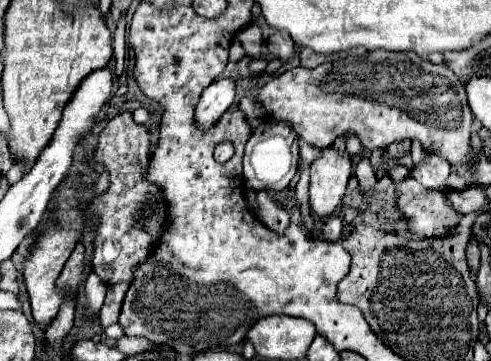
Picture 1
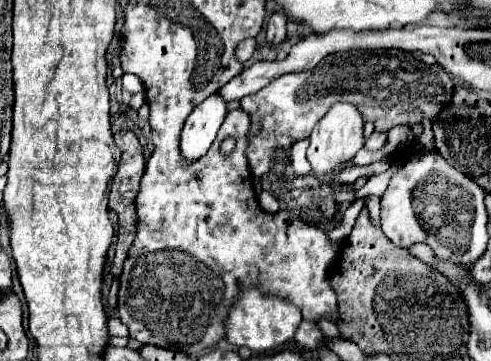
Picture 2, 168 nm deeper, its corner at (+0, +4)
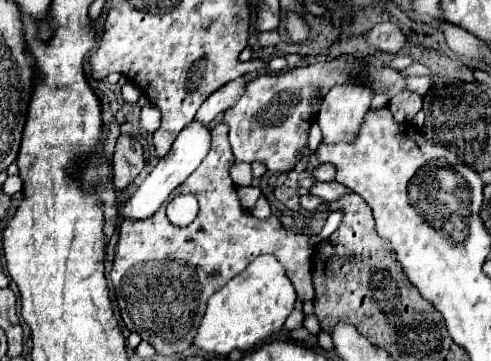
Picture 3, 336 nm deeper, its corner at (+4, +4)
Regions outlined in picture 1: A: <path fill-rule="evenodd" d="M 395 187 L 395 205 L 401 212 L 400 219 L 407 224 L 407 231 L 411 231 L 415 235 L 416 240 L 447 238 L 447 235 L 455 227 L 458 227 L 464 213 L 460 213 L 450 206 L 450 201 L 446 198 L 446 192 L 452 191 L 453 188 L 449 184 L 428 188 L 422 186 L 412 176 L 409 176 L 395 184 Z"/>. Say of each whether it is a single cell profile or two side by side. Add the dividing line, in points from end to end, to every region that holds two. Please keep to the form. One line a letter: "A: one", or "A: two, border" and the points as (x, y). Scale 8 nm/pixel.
A: one

